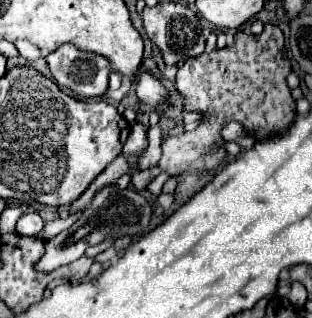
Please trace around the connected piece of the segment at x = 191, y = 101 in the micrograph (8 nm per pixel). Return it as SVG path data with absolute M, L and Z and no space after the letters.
M268 23L260 37L238 31L234 39L234 47L216 49L212 53L188 59L178 69L176 89L184 95L184 111L200 111L202 121L192 133L182 133L162 143L160 163L132 175L132 185L136 191L142 193L146 185L162 171L170 175L180 175L182 171L216 171L224 161L226 151L222 147L212 147L224 143L220 129L228 121L238 121L254 139L268 139L270 135L282 133L292 123L296 115L296 101L286 85L286 75L292 67L284 53L284 35L280 27Z

